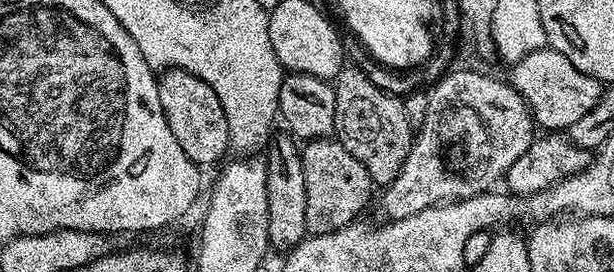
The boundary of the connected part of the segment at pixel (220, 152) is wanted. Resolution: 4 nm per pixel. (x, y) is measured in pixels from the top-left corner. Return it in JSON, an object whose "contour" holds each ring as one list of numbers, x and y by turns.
{"contour":[[168,68,158,75,158,80,165,120,169,120,169,129,177,144,181,144,185,156,189,156,189,160,193,160,200,168,207,168,214,162,222,163,228,157,227,150,230,151,232,145,229,120,225,120,225,108,221,108,217,92,213,92,213,88,205,84,205,80,184,70]]}

